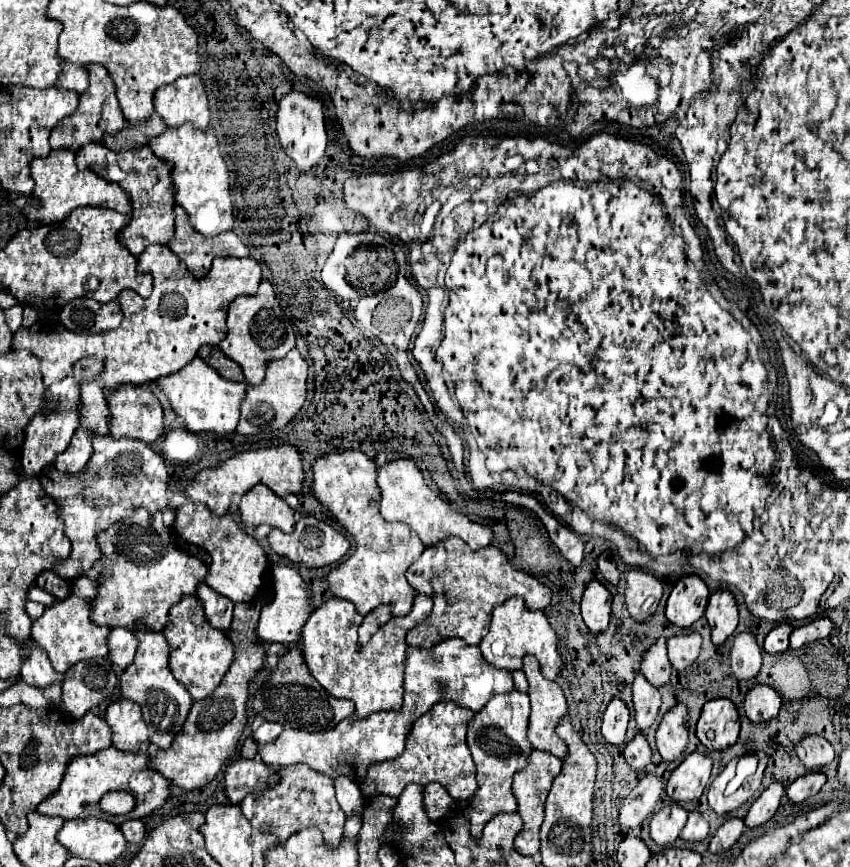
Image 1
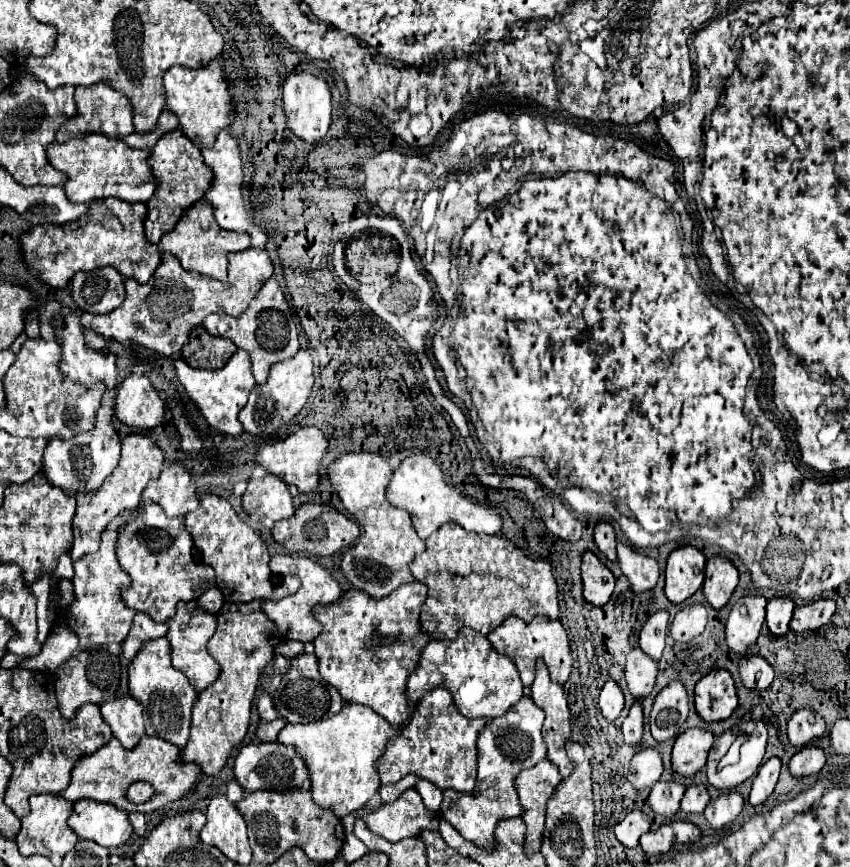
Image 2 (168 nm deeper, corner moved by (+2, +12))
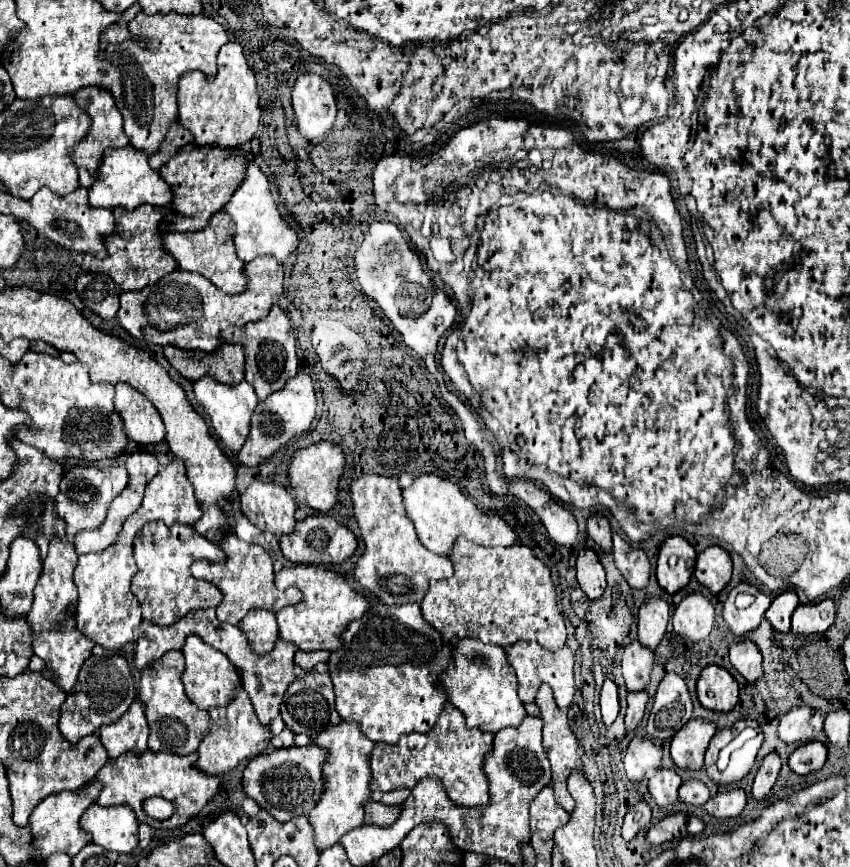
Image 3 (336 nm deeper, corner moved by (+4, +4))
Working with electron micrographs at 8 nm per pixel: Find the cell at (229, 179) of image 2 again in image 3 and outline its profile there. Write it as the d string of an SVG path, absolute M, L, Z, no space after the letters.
M249 162L247 166L247 176L243 180L243 184L237 188L237 192L233 194L231 202L225 206L225 212L235 220L235 246L237 246L237 256L245 262L251 262L257 256L265 256L265 254L273 254L277 260L285 260L289 258L297 246L299 246L299 236L297 232L289 226L289 222L281 216L277 202L271 196L269 190L269 178L265 176L265 172Z

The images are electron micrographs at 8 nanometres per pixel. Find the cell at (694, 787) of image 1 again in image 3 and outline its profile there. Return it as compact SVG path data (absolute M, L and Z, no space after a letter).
M691 718L671 740L671 758L679 768L699 770L703 766L703 756L709 740L717 732L713 722Z

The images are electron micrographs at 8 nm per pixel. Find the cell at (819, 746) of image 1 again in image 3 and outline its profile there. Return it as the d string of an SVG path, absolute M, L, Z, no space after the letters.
M797 706L785 712L779 720L779 738L787 744L807 744L823 730L825 714L809 706Z

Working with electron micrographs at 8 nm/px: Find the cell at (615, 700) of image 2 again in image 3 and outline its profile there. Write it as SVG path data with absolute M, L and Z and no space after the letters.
M609 678L603 682L601 688L601 714L603 714L603 724L611 726L613 720L619 714L619 698L617 698L617 686Z

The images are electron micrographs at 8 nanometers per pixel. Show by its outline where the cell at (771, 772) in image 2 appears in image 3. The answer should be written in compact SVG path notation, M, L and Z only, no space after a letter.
M767 754L757 770L757 776L755 776L755 782L753 782L753 798L755 800L761 800L775 784L777 780L777 774L779 774L779 768L781 768L781 760L777 754Z

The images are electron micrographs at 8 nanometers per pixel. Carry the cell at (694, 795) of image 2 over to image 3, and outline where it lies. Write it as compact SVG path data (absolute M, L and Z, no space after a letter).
M687 780L679 788L679 800L691 806L703 806L709 800L709 788L701 780Z

